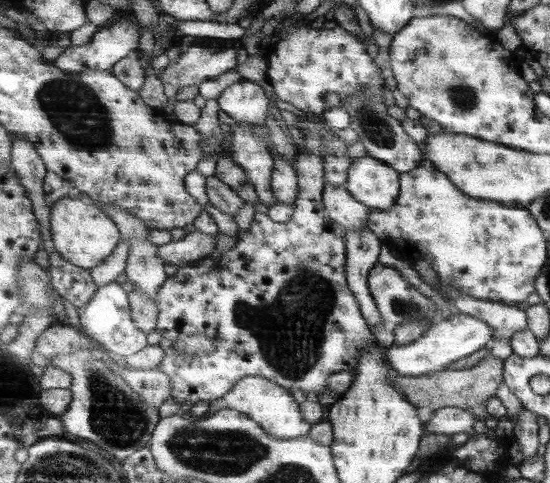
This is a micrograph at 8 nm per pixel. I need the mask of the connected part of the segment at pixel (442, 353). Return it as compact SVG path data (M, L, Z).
M452 314L449 319L442 319L431 325L418 341L410 345L393 344L386 350L388 365L401 377L421 377L439 373L452 366L458 360L487 347L492 341L492 328L480 318L470 314Z

